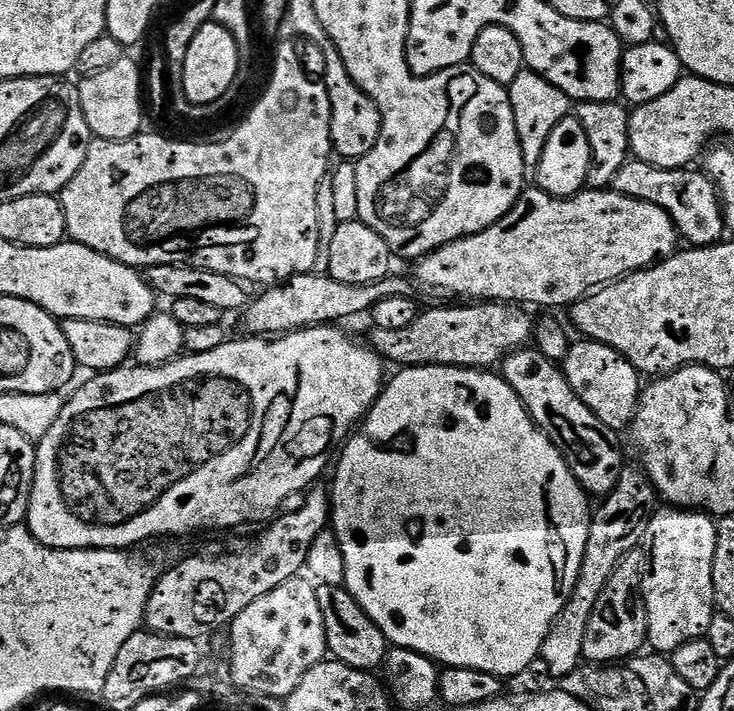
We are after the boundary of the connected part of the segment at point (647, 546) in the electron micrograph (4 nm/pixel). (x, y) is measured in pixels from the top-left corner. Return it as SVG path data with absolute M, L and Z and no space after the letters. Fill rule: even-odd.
M699 510L657 511L642 541L646 557L642 586L648 611L647 647L653 653L670 654L686 642L703 640L716 615L712 571L716 553L717 521Z

